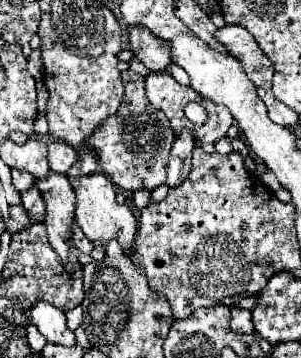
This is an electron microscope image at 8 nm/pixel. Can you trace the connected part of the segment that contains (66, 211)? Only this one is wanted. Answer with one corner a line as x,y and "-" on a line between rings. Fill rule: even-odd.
51,174
47,180
37,180
35,186
43,192
43,200
47,204
45,226
51,246
57,250
65,270
69,276
75,274
75,266
69,262
69,252
73,250
69,240
73,236
73,218
75,218
75,192
67,176

